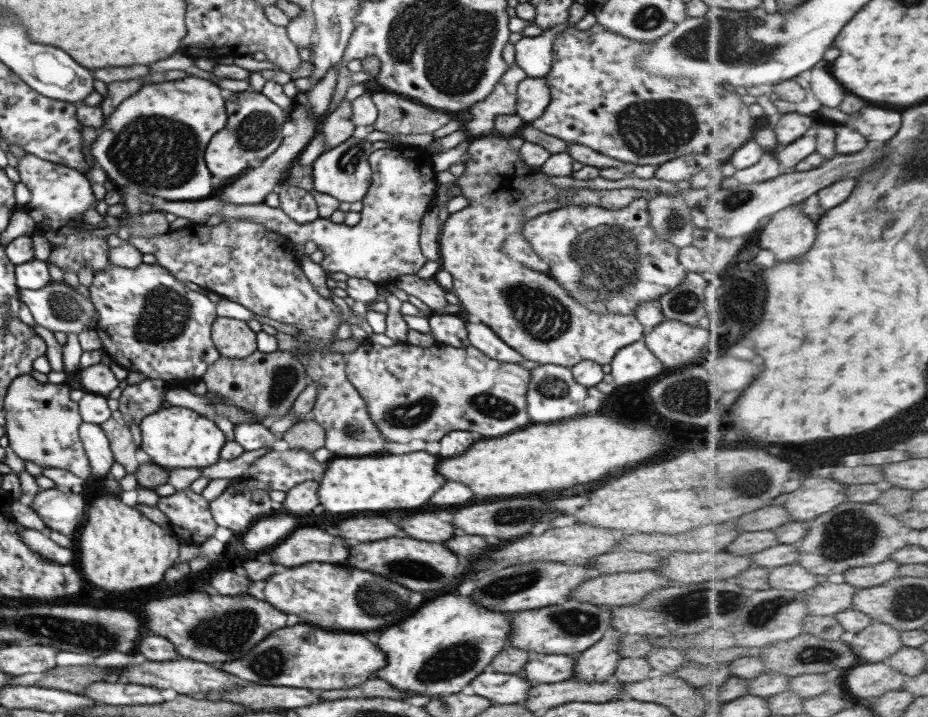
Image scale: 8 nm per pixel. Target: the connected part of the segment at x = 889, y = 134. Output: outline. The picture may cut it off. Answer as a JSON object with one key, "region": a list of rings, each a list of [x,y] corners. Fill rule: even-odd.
{"region":[[[866,106],[866,110],[856,112],[848,124],[854,124],[854,128],[867,136],[868,140],[879,140],[887,144],[900,132],[902,114],[896,110]]]}

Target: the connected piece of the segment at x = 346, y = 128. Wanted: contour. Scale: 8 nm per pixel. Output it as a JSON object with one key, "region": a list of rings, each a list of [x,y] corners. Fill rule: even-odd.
{"region":[[[344,99],[338,109],[334,110],[327,118],[324,118],[324,122],[320,122],[320,132],[324,133],[327,142],[325,151],[352,137],[356,126],[352,124],[350,117],[352,117],[352,104]]]}

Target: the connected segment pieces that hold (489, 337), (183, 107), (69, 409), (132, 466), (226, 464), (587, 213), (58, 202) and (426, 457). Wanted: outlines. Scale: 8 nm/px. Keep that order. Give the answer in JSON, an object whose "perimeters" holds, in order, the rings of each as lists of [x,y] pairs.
{"perimeters":[[[[465,322],[470,344],[500,362],[519,363],[525,358],[510,348],[490,327],[480,322]]],[[[196,76],[184,80],[148,84],[142,86],[134,96],[126,98],[112,116],[105,120],[104,127],[91,144],[91,153],[116,187],[149,194],[152,197],[171,201],[199,201],[213,194],[212,174],[204,162],[204,150],[210,138],[226,126],[226,108],[222,90]]],[[[22,375],[16,377],[7,388],[4,399],[5,435],[9,440],[8,449],[15,452],[23,460],[34,462],[38,466],[61,468],[68,470],[78,478],[91,476],[91,464],[84,450],[79,426],[83,423],[80,416],[79,404],[70,399],[71,388],[68,385],[38,382],[33,376]]],[[[110,417],[101,427],[108,437],[115,462],[119,462],[128,474],[135,473],[139,467],[138,460],[134,457],[137,447],[128,426]]],[[[264,447],[253,451],[244,451],[234,460],[220,460],[218,464],[205,466],[202,469],[202,476],[208,480],[218,480],[218,478],[230,478],[236,481],[238,476],[242,476],[247,468],[250,468],[262,455],[273,450],[270,447]]],[[[636,197],[632,202],[630,202],[630,204],[628,204],[628,206],[625,206],[620,210],[608,210],[607,208],[602,208],[601,206],[576,206],[575,204],[566,205],[565,207],[539,214],[537,217],[526,221],[523,226],[522,234],[532,245],[534,252],[538,254],[542,260],[549,262],[550,268],[548,270],[548,274],[551,277],[554,277],[555,281],[558,282],[559,285],[562,285],[571,297],[574,297],[576,301],[582,303],[584,306],[587,306],[587,309],[600,314],[620,313],[625,315],[634,315],[634,311],[637,309],[637,306],[641,304],[641,302],[658,300],[658,298],[660,298],[663,294],[670,292],[670,290],[680,285],[687,273],[687,270],[678,260],[679,248],[658,238],[653,227],[650,226],[647,201],[648,200],[644,197]]],[[[26,153],[19,159],[16,167],[18,174],[21,182],[31,192],[30,202],[21,209],[34,219],[38,228],[40,225],[47,226],[42,231],[51,248],[47,262],[61,268],[63,272],[69,270],[76,274],[85,266],[89,266],[93,276],[96,272],[108,268],[111,265],[109,259],[111,246],[107,243],[106,237],[98,240],[96,236],[92,236],[93,226],[85,221],[85,212],[96,205],[90,180],[79,170],[42,160],[34,154]]],[[[410,452],[400,456],[370,455],[365,457],[338,457],[331,459],[318,496],[320,504],[330,514],[366,514],[384,510],[410,510],[426,504],[430,496],[442,486],[436,476],[438,458],[428,452]]]]}

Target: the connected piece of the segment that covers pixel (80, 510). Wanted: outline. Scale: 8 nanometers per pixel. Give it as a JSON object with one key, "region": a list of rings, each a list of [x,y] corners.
{"region":[[[40,489],[34,495],[31,507],[46,525],[48,533],[56,530],[72,537],[86,522],[86,499],[67,489]]]}

